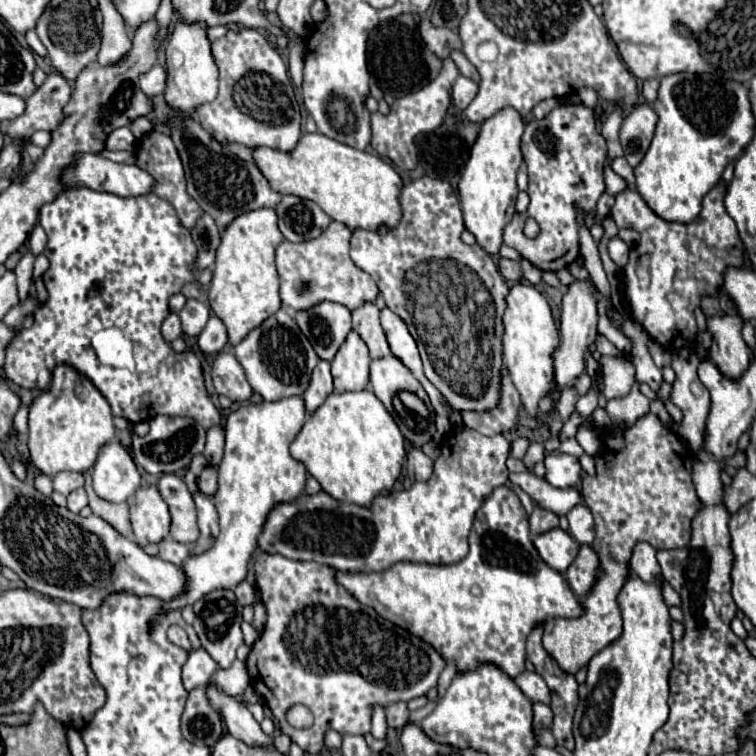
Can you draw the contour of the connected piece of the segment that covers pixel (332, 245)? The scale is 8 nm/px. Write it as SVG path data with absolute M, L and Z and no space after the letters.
M332 222L320 238L306 242L284 240L276 250L276 266L280 276L280 300L284 306L310 310L320 302L338 302L348 310L360 308L364 302L376 302L378 286L370 274L362 272L350 260L350 228L342 222Z

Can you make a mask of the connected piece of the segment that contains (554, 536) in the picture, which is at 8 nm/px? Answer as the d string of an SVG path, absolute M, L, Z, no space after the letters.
M552 528L534 538L534 546L542 560L558 572L566 572L578 554L578 542L562 528Z

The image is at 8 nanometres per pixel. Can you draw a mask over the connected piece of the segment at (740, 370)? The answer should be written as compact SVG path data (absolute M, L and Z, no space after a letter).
M714 316L708 320L708 330L712 332L710 358L728 380L738 380L750 366L750 352L752 352L740 334L742 318Z

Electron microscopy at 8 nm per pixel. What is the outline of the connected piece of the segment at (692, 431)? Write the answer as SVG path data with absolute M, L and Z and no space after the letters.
M676 354L672 356L672 368L676 372L676 382L672 384L670 400L682 410L684 418L672 426L672 430L698 452L704 442L704 422L710 410L710 394L706 386L698 380L696 368L700 360L696 354Z

